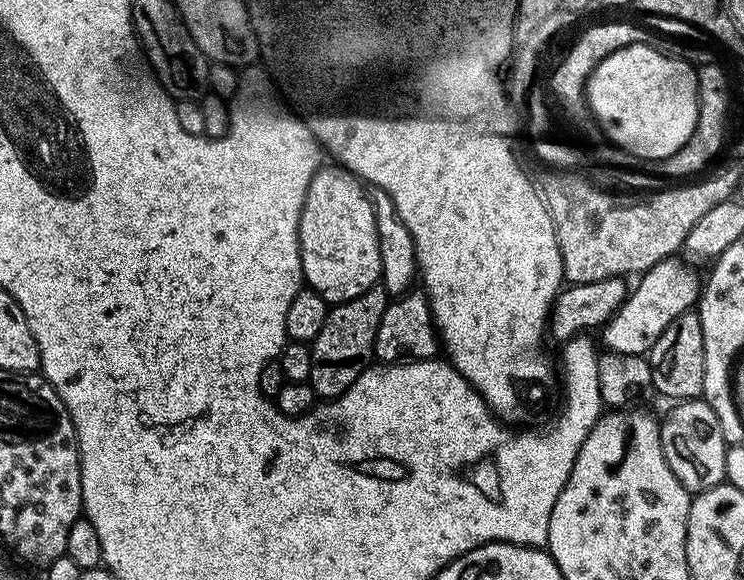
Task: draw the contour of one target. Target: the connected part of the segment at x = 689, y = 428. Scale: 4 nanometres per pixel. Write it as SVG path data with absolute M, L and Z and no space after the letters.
M703 398L687 399L677 403L668 412L668 417L663 417L660 425L660 437L662 438L662 450L666 454L666 462L670 462L670 470L679 480L691 482L691 480L708 480L704 482L720 482L725 479L726 454L728 448L724 443L722 426L718 426L718 418L714 418L714 410L710 410L708 403Z

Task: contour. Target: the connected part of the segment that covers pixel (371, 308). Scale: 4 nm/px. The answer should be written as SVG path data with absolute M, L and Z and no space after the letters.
M374 287L368 292L363 292L357 300L329 307L328 317L320 331L319 343L325 344L328 348L340 348L348 340L348 345L344 348L348 356L341 358L341 368L331 368L330 365L320 362L313 363L310 383L317 397L331 402L337 396L341 396L360 377L362 368L361 365L356 365L356 360L362 359L366 354L369 355L374 338L378 334L378 322L382 322L384 307L388 303L390 303L389 297L379 287Z

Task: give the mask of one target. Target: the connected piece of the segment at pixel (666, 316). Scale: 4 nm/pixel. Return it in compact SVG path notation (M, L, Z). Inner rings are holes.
M668 257L656 263L639 277L639 284L627 295L626 301L603 326L601 343L615 354L645 355L656 344L662 332L678 315L689 311L698 301L702 280L689 263L679 257Z

